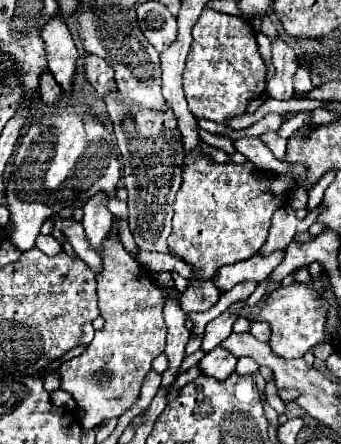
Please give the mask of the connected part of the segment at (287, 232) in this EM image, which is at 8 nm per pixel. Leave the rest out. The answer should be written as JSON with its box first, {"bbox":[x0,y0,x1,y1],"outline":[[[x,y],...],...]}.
{"bbox":[259,205,321,255],"outline":[[[285,205],[279,213],[275,213],[269,237],[267,237],[267,241],[265,241],[265,245],[263,245],[263,249],[259,253],[269,255],[269,253],[273,253],[277,249],[285,249],[293,241],[295,233],[307,231],[317,221],[319,213],[321,213],[321,209],[313,209],[313,211],[307,213],[305,219],[297,219],[295,211],[289,205]]]}

